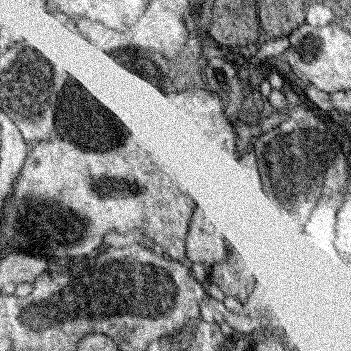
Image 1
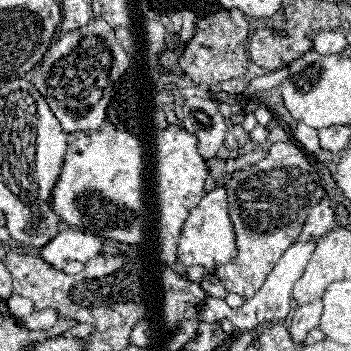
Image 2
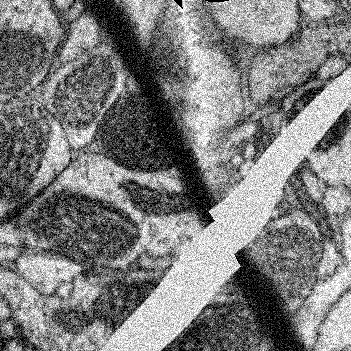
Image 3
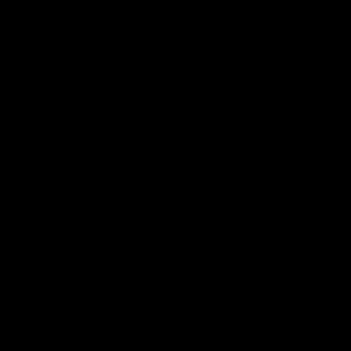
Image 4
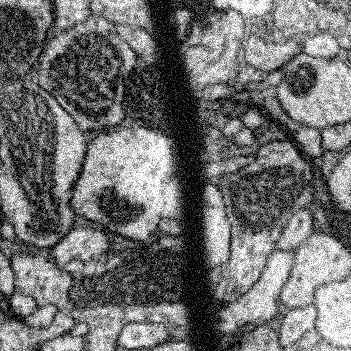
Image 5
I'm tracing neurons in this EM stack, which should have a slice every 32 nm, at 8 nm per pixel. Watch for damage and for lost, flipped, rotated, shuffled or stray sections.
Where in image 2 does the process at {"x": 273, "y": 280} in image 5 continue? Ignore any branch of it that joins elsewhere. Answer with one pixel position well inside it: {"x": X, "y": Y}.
{"x": 273, "y": 303}

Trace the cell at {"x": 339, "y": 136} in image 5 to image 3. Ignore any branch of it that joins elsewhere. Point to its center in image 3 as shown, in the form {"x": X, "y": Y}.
{"x": 338, "y": 201}

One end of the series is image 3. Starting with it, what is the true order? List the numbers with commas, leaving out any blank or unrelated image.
3, 1, 2, 5

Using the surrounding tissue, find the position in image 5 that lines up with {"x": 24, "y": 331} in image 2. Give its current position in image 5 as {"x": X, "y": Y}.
{"x": 23, "y": 330}

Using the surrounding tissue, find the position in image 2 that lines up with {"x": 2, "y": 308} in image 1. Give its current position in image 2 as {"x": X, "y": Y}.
{"x": 48, "y": 284}

